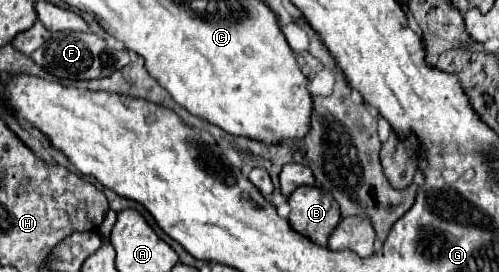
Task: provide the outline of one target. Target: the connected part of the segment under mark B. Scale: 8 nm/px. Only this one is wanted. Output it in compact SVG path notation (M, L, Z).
M298 187L290 197L290 225L310 241L326 247L330 233L340 221L340 207L330 193L318 187Z

